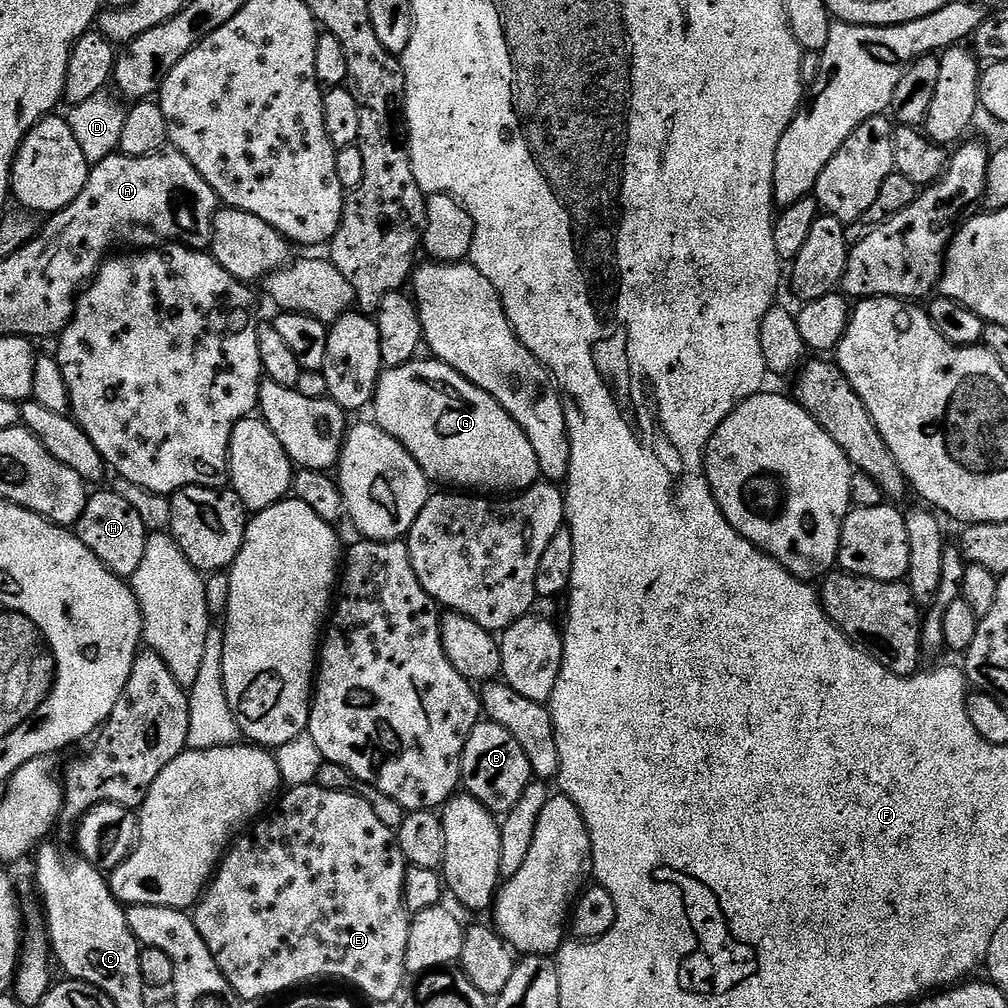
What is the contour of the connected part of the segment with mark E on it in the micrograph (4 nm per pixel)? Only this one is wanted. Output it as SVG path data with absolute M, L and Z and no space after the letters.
M314 782L297 788L289 787L287 791L279 797L275 805L276 812L269 811L263 819L251 825L247 834L241 835L229 847L224 859L220 861L216 875L212 877L211 884L195 905L194 919L198 934L202 934L202 942L210 946L210 954L214 954L214 962L218 962L226 982L230 982L232 989L244 1002L260 1000L263 996L274 995L275 992L284 992L295 984L304 984L307 980L318 979L319 976L333 976L336 980L345 980L358 991L365 992L372 1000L394 999L406 979L406 942L410 942L412 925L412 916L404 901L406 870L410 865L402 854L397 833L390 826L384 825L378 814L374 814L374 810L370 810L370 806L362 802L362 798L349 792L322 790Z

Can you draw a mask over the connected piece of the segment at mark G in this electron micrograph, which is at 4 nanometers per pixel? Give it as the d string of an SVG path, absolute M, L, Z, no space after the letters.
M417 358L397 368L385 368L376 387L375 423L406 446L428 476L448 490L463 490L468 494L519 494L528 491L541 479L538 458L530 438L486 390L470 383L443 361L435 358Z

